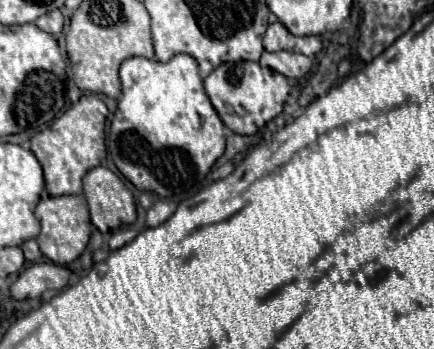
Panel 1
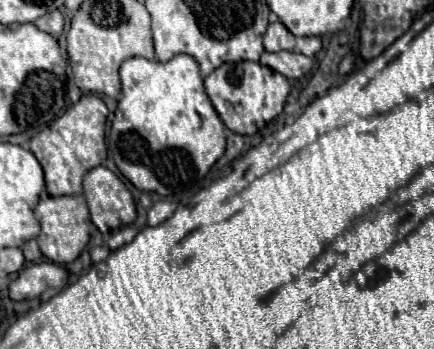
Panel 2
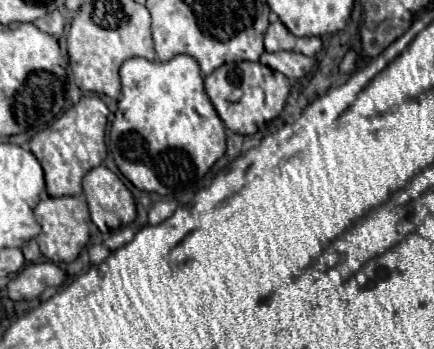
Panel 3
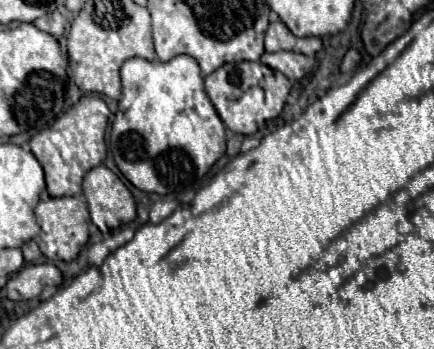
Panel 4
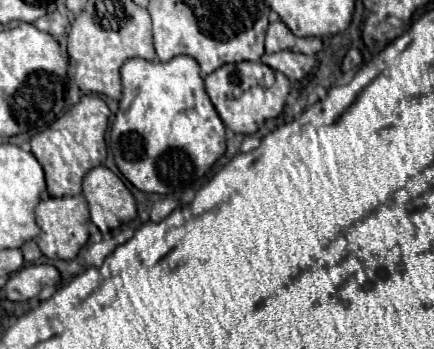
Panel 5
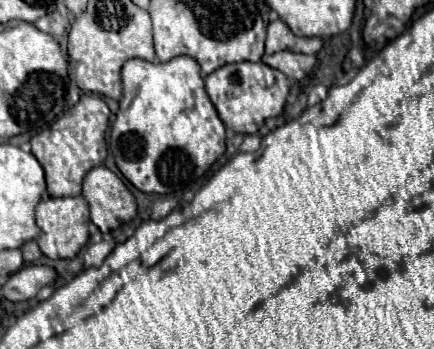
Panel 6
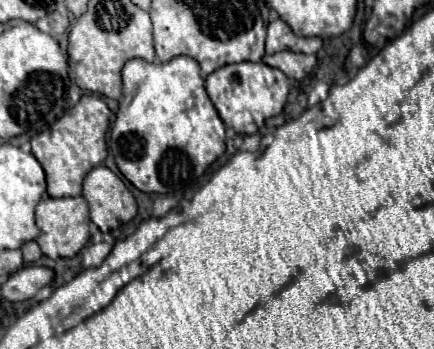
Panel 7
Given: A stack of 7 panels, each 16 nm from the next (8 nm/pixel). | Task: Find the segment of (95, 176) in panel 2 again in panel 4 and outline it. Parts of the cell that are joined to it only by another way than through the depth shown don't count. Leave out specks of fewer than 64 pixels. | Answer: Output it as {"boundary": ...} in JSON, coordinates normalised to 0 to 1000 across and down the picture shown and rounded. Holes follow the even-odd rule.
{"boundary":[[[221,476],[194,504],[194,562],[203,573],[207,628],[235,670],[253,670],[316,619],[304,550],[244,476]]]}

